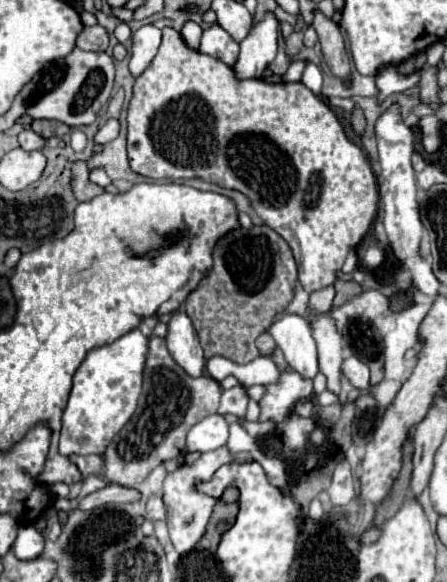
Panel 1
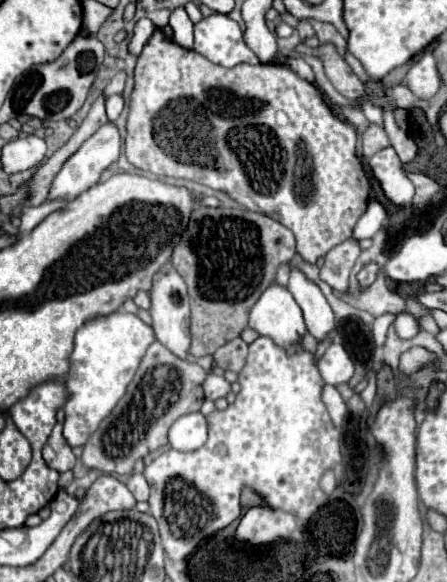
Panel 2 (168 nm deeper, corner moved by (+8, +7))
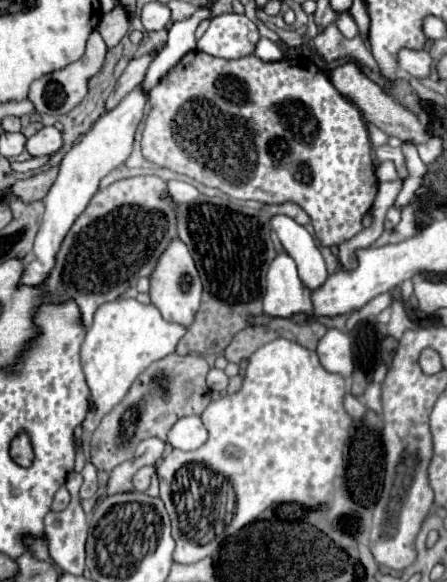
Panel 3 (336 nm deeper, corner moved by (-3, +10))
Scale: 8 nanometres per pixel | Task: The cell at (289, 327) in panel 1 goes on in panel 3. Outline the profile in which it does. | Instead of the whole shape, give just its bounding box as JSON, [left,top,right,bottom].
[263,254,311,320]

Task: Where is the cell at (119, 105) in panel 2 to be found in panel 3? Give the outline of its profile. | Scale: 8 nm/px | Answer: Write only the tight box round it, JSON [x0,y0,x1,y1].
[141,8,211,92]

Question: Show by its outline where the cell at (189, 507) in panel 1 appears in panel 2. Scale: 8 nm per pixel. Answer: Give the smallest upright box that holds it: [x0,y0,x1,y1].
[144,337,342,561]

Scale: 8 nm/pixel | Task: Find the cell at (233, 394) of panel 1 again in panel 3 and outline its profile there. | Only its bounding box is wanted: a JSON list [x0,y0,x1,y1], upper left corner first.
[207,368,229,394]

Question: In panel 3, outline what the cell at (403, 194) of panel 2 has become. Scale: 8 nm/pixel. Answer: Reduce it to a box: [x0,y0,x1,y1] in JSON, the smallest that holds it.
[377,160,399,182]

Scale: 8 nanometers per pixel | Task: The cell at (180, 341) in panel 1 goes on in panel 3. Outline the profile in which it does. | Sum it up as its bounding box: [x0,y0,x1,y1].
[151,240,201,328]

